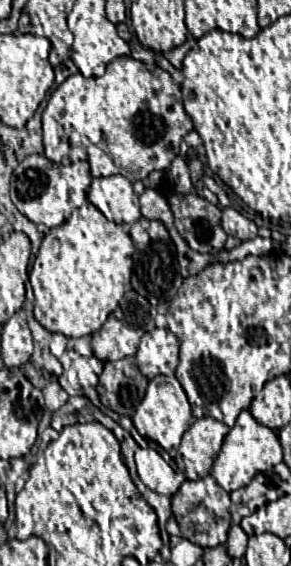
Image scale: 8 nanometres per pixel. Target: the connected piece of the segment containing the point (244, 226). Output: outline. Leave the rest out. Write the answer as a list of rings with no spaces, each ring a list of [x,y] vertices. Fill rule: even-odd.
[[[224,208],[222,210],[222,228],[228,236],[240,238],[240,240],[252,240],[258,236],[258,228],[254,222],[238,214],[234,208]]]

